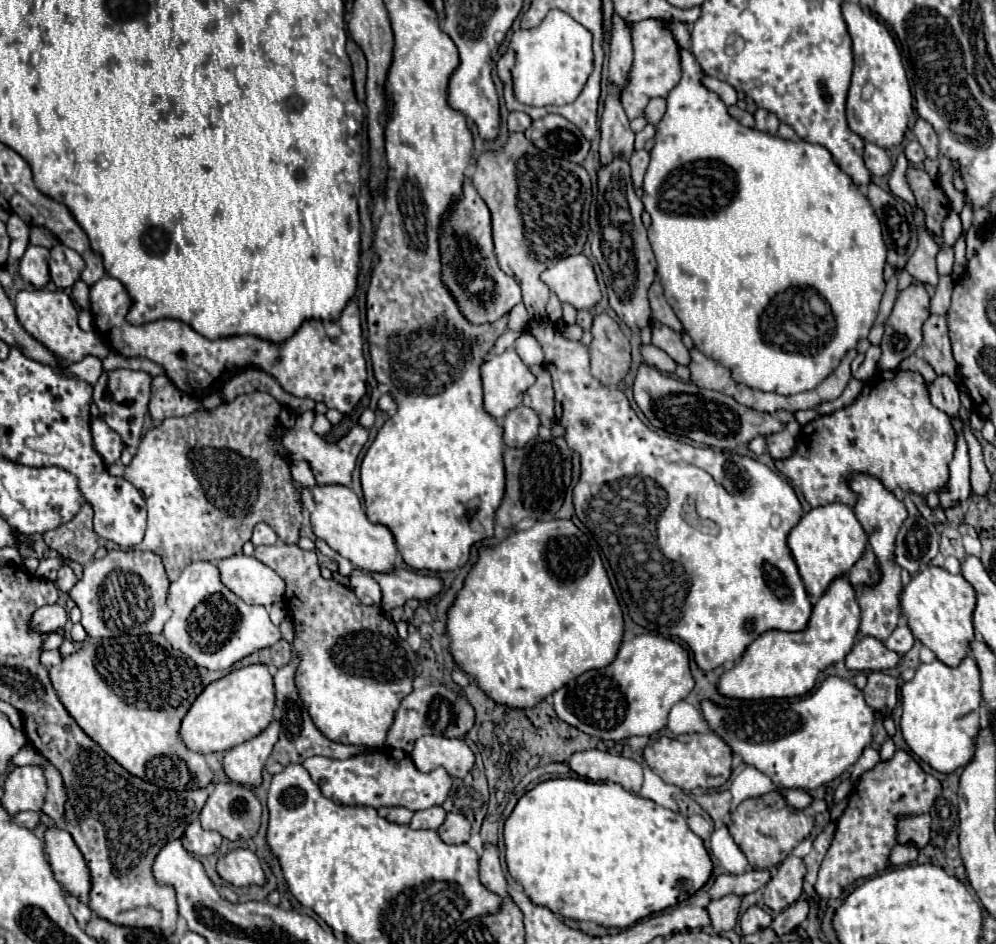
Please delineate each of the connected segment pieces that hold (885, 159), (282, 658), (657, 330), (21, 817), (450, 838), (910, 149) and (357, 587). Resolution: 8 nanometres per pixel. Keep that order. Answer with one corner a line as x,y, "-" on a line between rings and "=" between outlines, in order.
866,143
866,147
864,147
864,161
866,161
866,167
870,169
872,175
882,177
882,175
888,175
892,171
890,155
886,153
886,149
882,149
876,143
=
280,639
276,645
266,647
266,649
260,649
260,651
256,651
256,653
244,657
244,659
240,661
240,667
252,665
252,663
264,663
264,665
282,667
282,665
286,665
290,659
292,659
292,653
290,653
288,641
286,641
286,639
=
652,321
652,343
658,349
666,351
678,365
690,363
690,351
684,347
680,335
658,321
=
24,811
24,813
18,813
16,817
16,823
26,827
26,829
36,829
40,825
40,813
36,811
=
448,813
446,821
438,829
438,835
448,845
462,845
462,843
468,843
470,831
472,831
472,825
462,813
=
914,139
914,141
910,141
910,143
906,145
904,153
906,153
906,159
908,159
910,163
922,163
922,161
926,159
926,155
924,155
924,149
920,147
920,143
918,143
916,139
=
354,569
350,575
350,587
364,605
380,605
380,597
382,597
380,585
370,573
362,573
360,569

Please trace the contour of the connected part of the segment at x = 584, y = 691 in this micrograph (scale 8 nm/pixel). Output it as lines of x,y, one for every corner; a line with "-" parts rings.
638,635
620,645
618,657
604,669
586,671
554,697
556,715
568,725
604,741
624,741
634,735
656,735
668,723
670,709
694,689
688,651
658,635

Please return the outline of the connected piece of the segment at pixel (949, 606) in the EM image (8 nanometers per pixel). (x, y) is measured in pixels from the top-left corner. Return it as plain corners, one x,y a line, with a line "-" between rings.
924,567
912,575
902,593
902,613
908,617
908,625
916,639
920,639
936,657
948,667
958,667
970,653
974,639
972,611
976,607
976,591
962,575
952,575
940,567

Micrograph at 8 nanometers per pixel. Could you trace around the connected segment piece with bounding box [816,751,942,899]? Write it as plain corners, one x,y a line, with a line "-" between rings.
896,751
888,763
878,763
874,769
860,777
860,783
850,793
850,803
842,817
836,821
834,841
820,865
816,891
822,899
836,899
846,887
860,877
876,875
890,865
890,851
896,845
898,821
910,815
928,813
940,793
940,783
922,771
906,751

